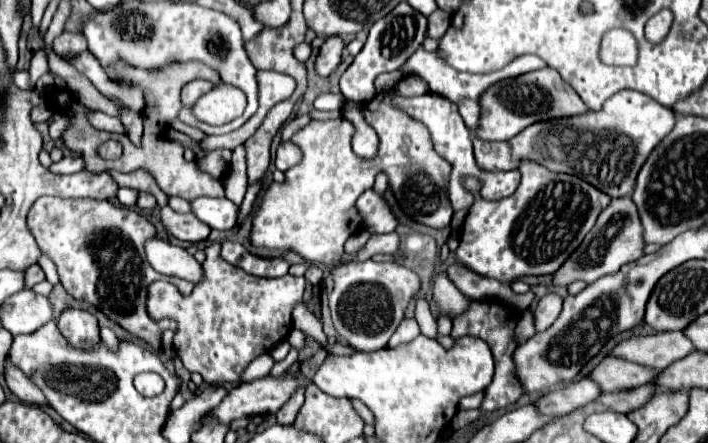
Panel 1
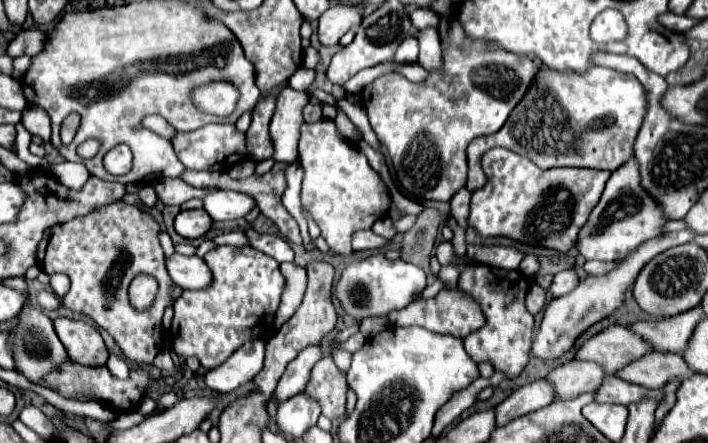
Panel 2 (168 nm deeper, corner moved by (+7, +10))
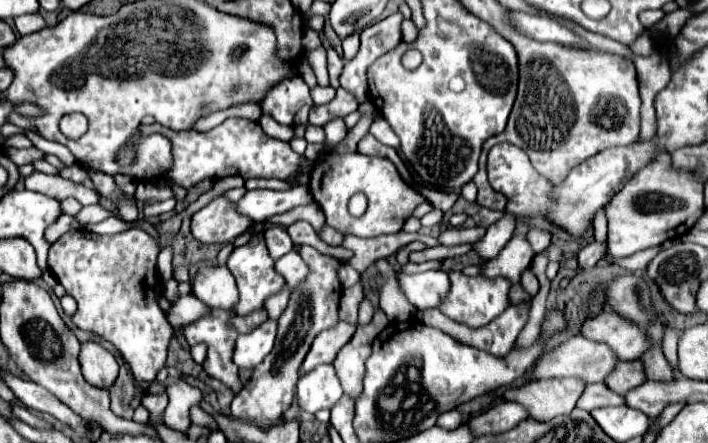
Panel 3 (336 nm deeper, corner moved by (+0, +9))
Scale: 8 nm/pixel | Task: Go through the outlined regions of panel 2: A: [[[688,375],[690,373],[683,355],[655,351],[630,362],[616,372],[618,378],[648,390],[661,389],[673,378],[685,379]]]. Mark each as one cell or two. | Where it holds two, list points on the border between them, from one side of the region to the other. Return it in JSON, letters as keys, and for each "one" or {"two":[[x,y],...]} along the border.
{"A":"one"}

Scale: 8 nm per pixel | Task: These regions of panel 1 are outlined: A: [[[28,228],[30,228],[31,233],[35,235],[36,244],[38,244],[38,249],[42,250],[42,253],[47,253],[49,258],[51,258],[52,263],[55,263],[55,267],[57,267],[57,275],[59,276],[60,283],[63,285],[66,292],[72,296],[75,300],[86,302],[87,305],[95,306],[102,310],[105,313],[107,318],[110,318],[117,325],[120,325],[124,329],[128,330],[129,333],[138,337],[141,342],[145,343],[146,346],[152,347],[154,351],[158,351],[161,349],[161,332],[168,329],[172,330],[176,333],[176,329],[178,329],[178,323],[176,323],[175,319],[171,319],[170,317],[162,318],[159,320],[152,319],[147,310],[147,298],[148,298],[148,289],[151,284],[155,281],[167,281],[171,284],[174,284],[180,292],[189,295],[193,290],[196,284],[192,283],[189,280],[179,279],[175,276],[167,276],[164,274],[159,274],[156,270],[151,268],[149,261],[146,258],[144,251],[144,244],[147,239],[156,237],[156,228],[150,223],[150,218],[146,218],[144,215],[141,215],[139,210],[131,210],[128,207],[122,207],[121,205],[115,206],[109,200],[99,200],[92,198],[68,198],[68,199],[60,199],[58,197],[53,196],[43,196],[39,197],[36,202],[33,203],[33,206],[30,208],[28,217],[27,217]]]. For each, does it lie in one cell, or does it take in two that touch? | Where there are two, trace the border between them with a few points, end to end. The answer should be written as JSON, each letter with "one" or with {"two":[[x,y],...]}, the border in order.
{"A":"one"}

